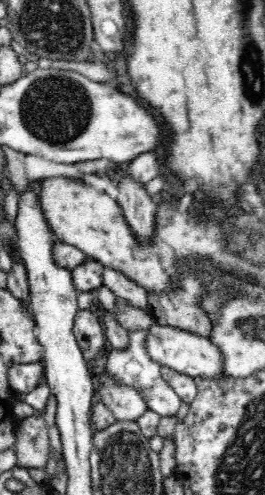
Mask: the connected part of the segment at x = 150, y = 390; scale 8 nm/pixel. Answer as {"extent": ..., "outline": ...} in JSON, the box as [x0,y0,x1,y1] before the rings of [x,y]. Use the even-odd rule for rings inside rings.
{"extent":[105,331,181,417],"outline":[[[147,331],[128,332],[130,337],[129,347],[125,351],[111,350],[107,356],[105,374],[117,384],[117,386],[133,386],[142,395],[147,404],[147,409],[155,411],[160,417],[176,415],[181,407],[181,399],[175,394],[172,387],[163,379],[160,365],[153,361],[145,350],[145,335]]]}

